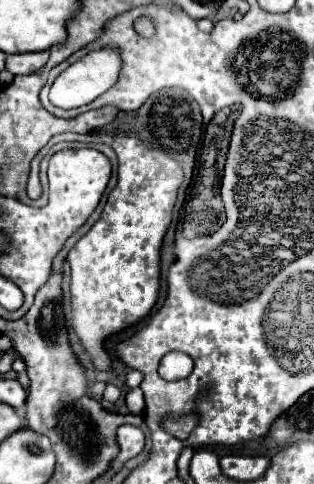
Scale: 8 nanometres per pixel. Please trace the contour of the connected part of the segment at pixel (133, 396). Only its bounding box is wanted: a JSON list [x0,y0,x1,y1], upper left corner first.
[125,387,145,415]

